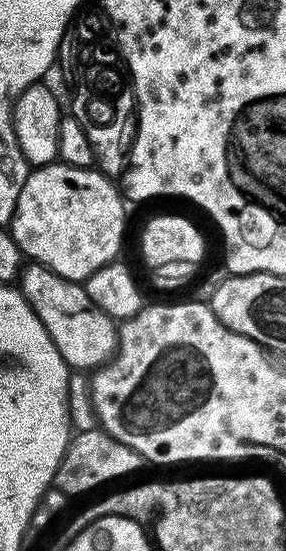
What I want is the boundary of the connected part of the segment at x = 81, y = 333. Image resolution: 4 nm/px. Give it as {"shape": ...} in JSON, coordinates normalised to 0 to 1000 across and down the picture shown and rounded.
{"shape":[[[105,475],[77,483],[66,526],[122,575],[150,583],[150,597],[164,597],[178,619],[192,619],[192,633],[206,633],[227,661],[259,675],[322,675],[395,650],[409,635],[413,588],[304,539],[280,512],[206,503],[206,495],[147,477]]]}

